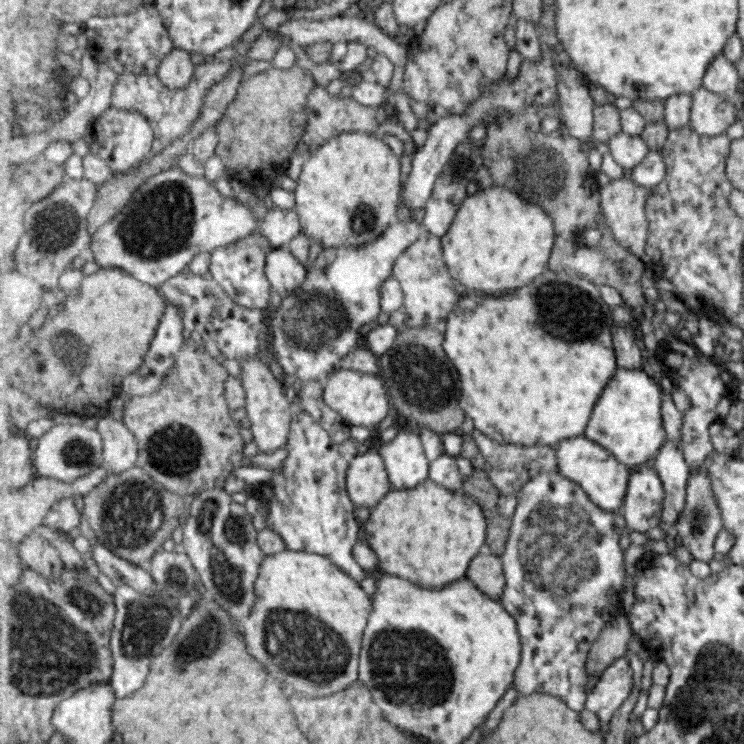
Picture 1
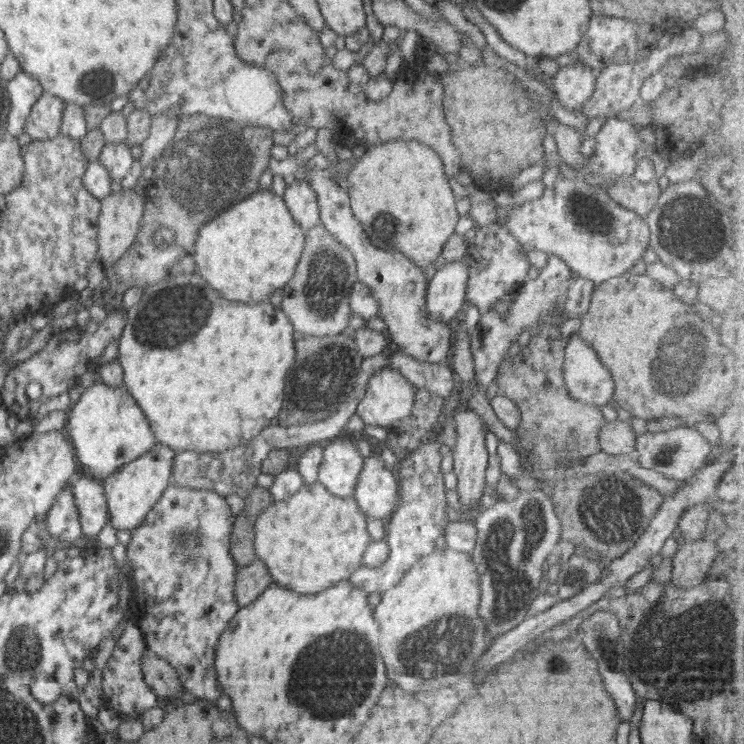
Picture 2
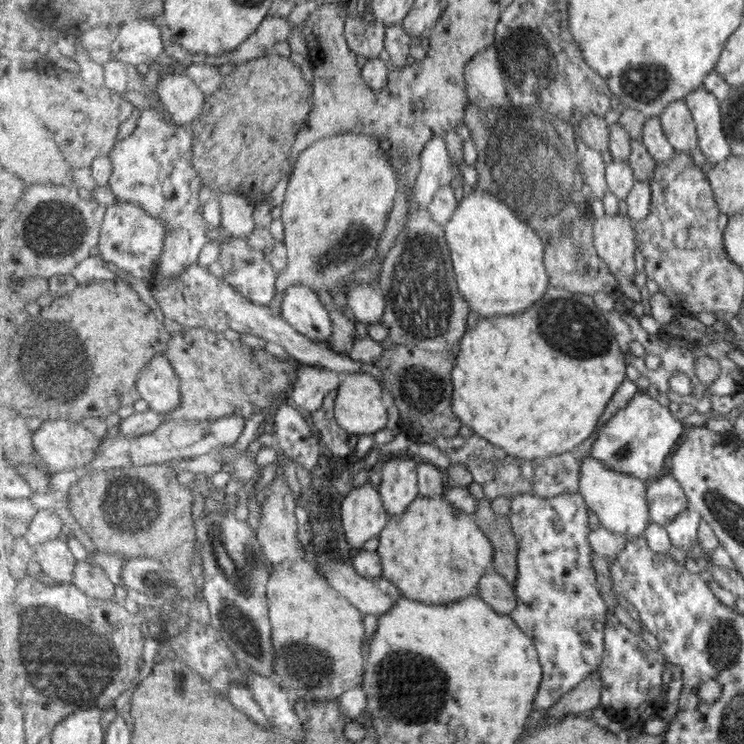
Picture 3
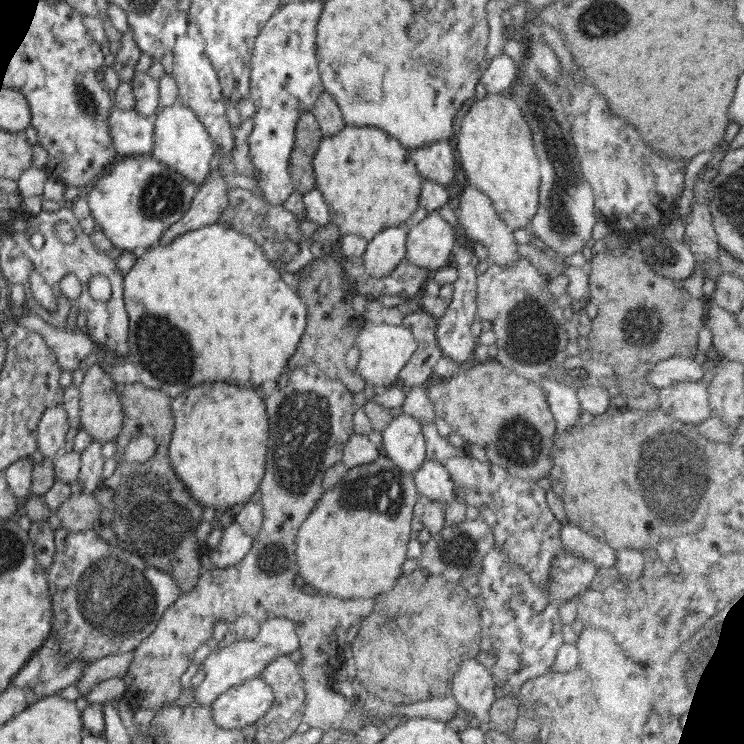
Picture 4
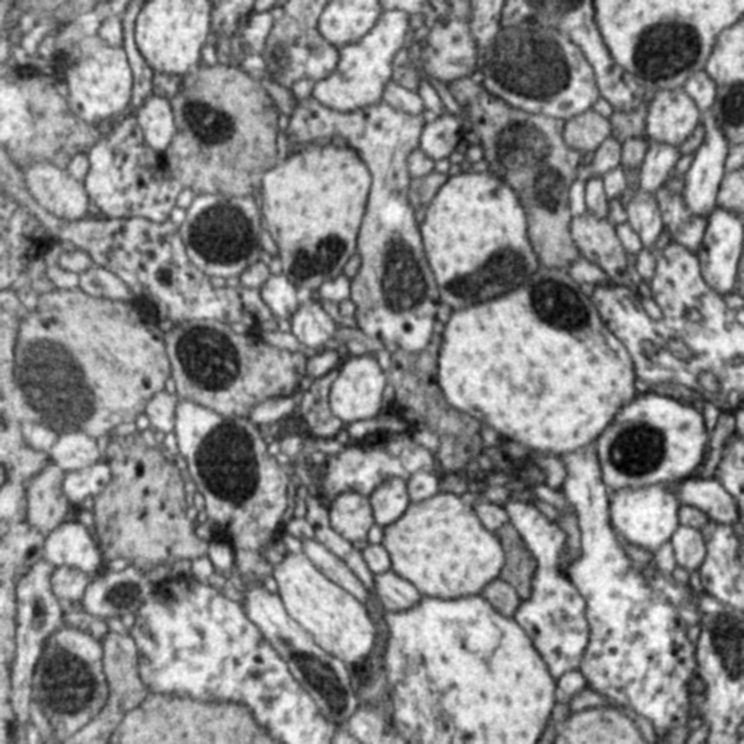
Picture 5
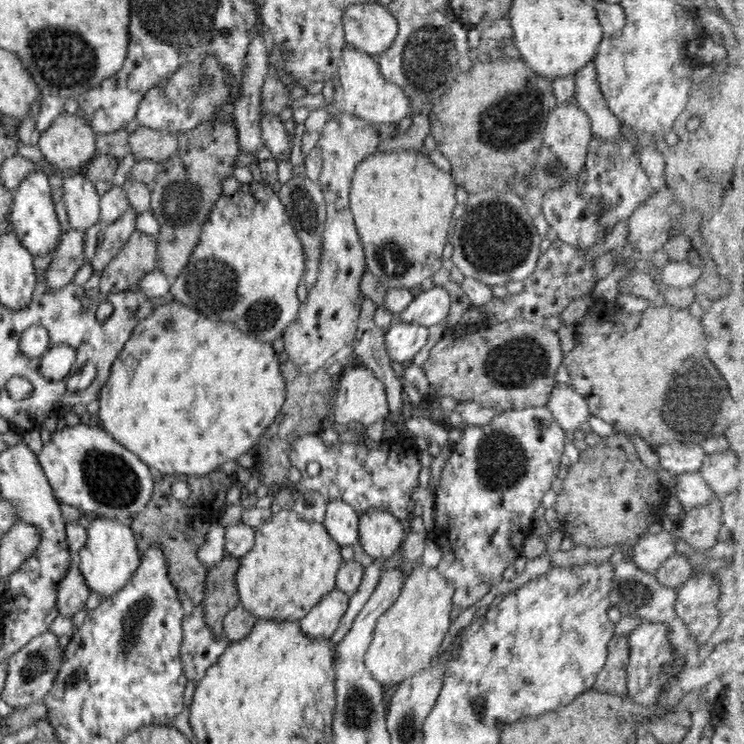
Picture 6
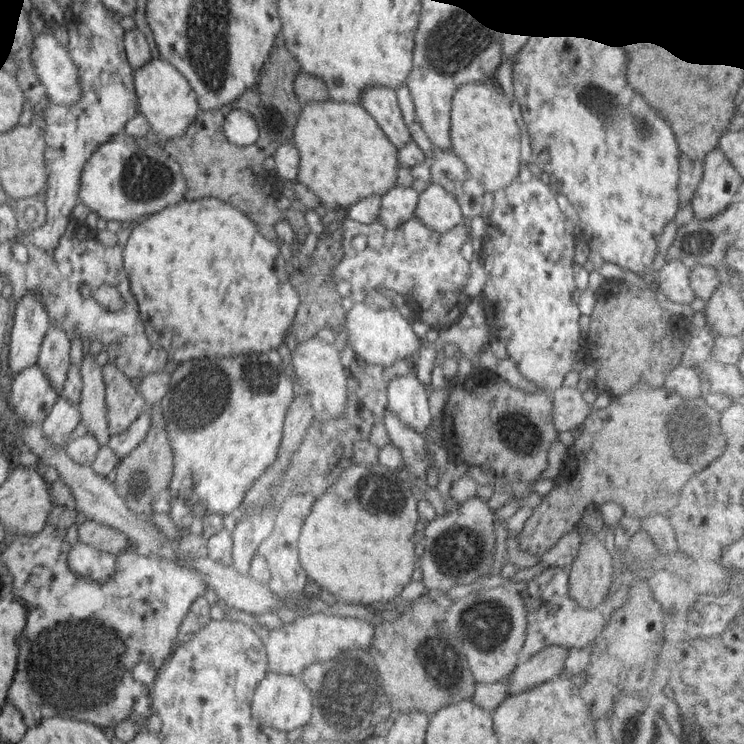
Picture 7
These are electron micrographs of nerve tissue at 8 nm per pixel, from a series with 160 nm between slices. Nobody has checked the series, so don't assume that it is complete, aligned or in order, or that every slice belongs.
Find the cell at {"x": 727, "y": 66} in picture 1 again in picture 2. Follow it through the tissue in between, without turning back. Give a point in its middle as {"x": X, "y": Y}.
{"x": 22, "y": 90}

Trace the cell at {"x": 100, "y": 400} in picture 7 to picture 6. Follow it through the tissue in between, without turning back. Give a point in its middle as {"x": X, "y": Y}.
{"x": 115, "y": 233}

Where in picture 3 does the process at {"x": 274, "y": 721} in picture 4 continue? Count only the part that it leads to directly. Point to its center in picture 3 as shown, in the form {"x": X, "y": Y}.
{"x": 370, "y": 40}

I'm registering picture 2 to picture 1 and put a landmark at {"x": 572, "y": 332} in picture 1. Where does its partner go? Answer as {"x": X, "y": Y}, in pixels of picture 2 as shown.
{"x": 171, "y": 332}

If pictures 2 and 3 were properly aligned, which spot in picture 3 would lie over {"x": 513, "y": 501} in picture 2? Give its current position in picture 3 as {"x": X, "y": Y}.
{"x": 231, "y": 505}

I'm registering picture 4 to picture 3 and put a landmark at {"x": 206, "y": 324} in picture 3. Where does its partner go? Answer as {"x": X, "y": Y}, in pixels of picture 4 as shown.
{"x": 507, "y": 474}

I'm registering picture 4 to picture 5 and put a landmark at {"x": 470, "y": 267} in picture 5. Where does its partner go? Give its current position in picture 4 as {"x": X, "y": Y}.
{"x": 232, "y": 410}

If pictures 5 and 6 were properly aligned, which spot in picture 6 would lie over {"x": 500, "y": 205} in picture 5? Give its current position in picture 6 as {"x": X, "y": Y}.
{"x": 226, "y": 223}

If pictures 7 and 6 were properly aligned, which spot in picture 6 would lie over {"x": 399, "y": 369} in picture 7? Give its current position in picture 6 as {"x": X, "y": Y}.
{"x": 384, "y": 376}

